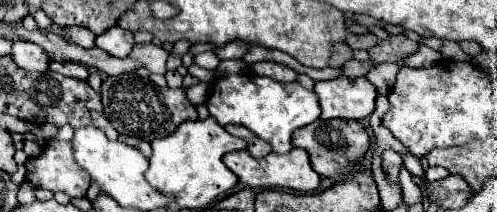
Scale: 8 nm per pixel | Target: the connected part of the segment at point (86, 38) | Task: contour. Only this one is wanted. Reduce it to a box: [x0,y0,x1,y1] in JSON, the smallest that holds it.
[61,26,95,48]

